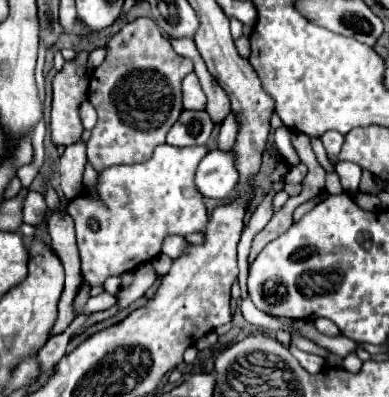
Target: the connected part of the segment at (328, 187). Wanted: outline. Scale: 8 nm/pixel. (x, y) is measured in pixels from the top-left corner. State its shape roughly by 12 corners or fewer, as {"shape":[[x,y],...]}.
{"shape":[[336,172],[326,176],[325,190],[331,195],[344,192]]}

